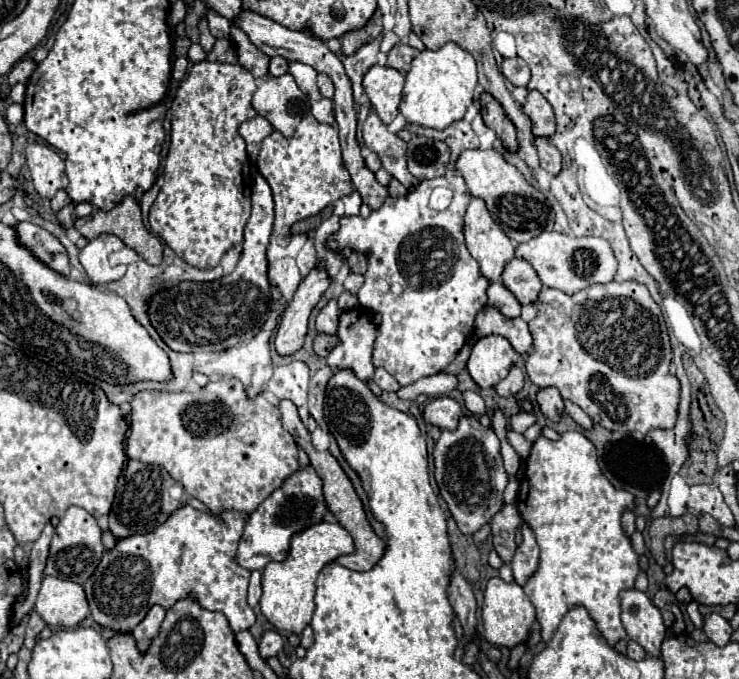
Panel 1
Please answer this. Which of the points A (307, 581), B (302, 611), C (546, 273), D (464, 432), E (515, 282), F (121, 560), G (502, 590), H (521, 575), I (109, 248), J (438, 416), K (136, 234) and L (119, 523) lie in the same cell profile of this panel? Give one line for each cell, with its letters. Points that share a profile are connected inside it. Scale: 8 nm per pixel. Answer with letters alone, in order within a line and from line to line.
A B
C
D
E
F
G
H
I
J
K
L

